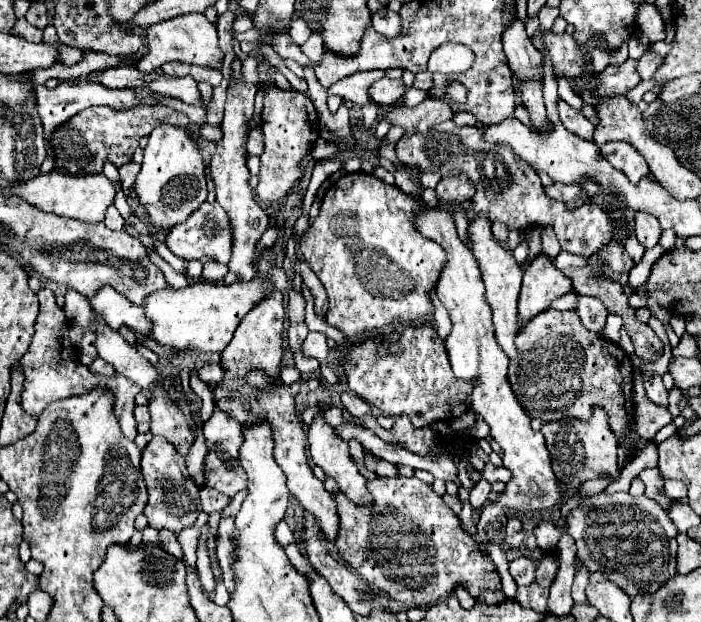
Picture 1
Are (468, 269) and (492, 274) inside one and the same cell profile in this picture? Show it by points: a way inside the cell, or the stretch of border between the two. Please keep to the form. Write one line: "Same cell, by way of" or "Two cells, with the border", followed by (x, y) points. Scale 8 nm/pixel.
Two cells, with the border (470, 248), (473, 255), (477, 258), (486, 289), (485, 297), (491, 308), (494, 336), (496, 342), (501, 346), (502, 352), (505, 353)

